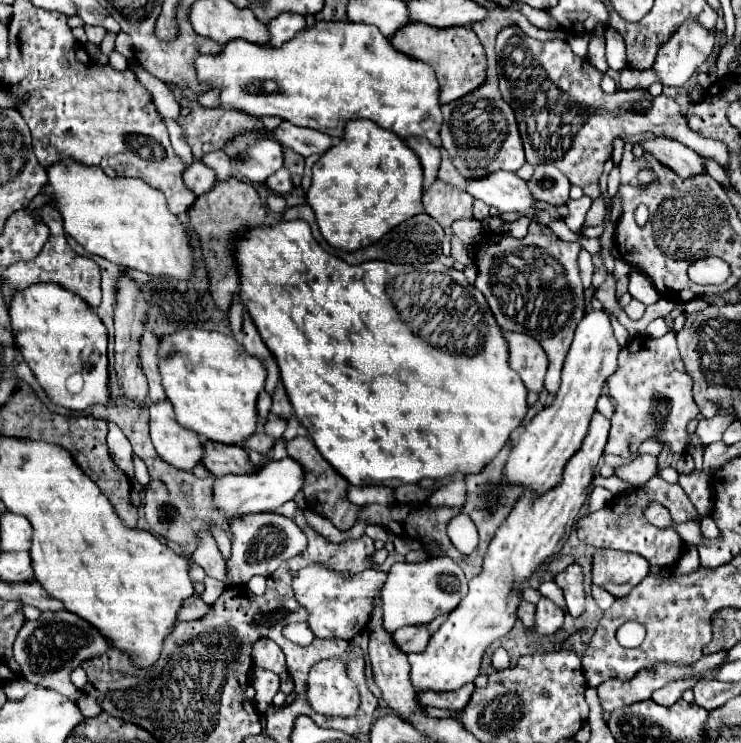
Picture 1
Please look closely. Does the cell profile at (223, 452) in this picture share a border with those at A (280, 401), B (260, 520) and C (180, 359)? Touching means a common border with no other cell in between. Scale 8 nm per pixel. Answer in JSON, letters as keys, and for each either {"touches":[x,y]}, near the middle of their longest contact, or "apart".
{"A":"apart","B":"apart","C":{"touches":[223,443]}}

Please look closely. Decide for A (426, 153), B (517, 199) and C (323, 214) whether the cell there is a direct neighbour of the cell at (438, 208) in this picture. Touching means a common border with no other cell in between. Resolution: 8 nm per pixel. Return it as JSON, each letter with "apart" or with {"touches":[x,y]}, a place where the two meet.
{"A":{"touches":[430,186]},"B":{"touches":[470,195]},"C":{"touches":[422,201]}}

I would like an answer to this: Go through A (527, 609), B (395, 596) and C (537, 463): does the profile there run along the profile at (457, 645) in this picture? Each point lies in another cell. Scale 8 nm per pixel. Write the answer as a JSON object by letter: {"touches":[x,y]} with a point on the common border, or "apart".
{"A":{"touches":[518,610]},"B":{"touches":[462,598]},"C":{"touches":[565,465]}}

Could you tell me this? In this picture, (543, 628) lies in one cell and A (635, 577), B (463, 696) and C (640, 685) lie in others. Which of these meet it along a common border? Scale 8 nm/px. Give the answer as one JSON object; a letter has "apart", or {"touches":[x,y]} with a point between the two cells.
{"A":"apart","B":"apart","C":"apart"}

